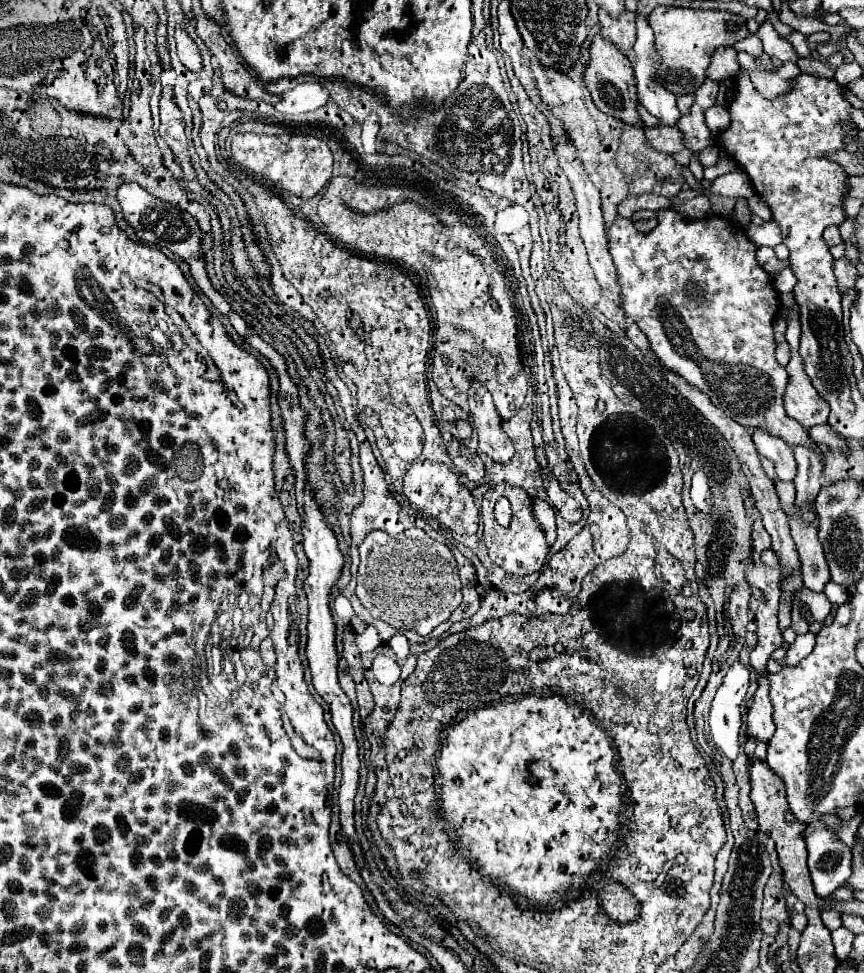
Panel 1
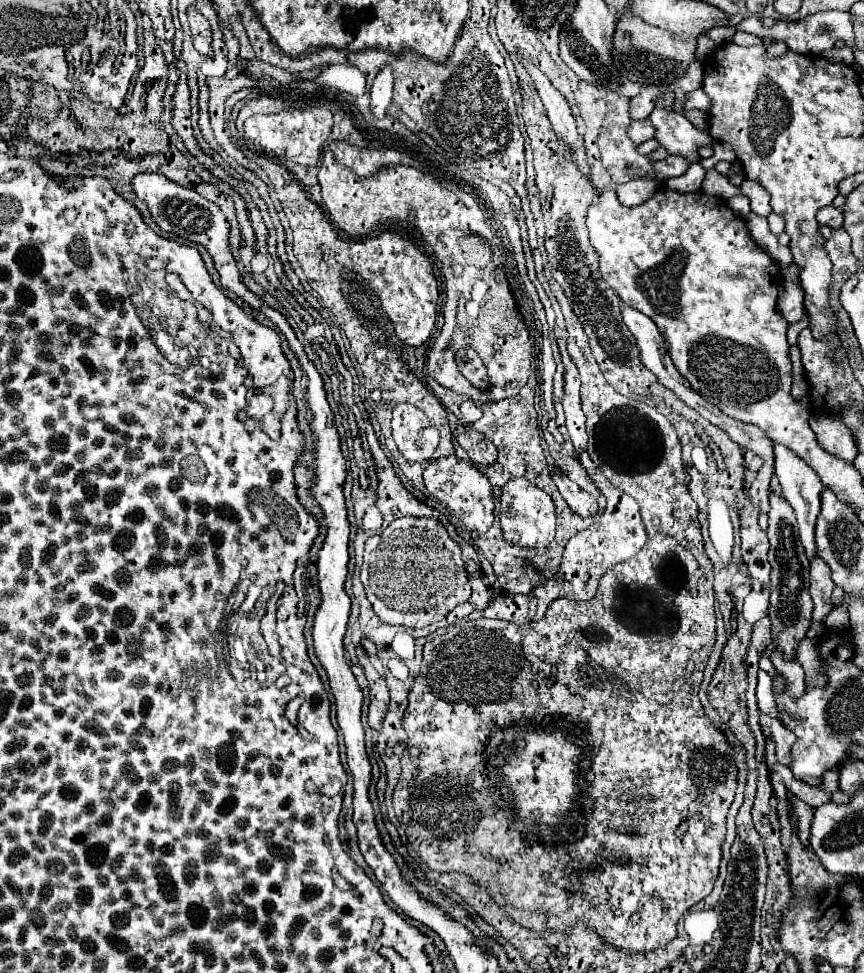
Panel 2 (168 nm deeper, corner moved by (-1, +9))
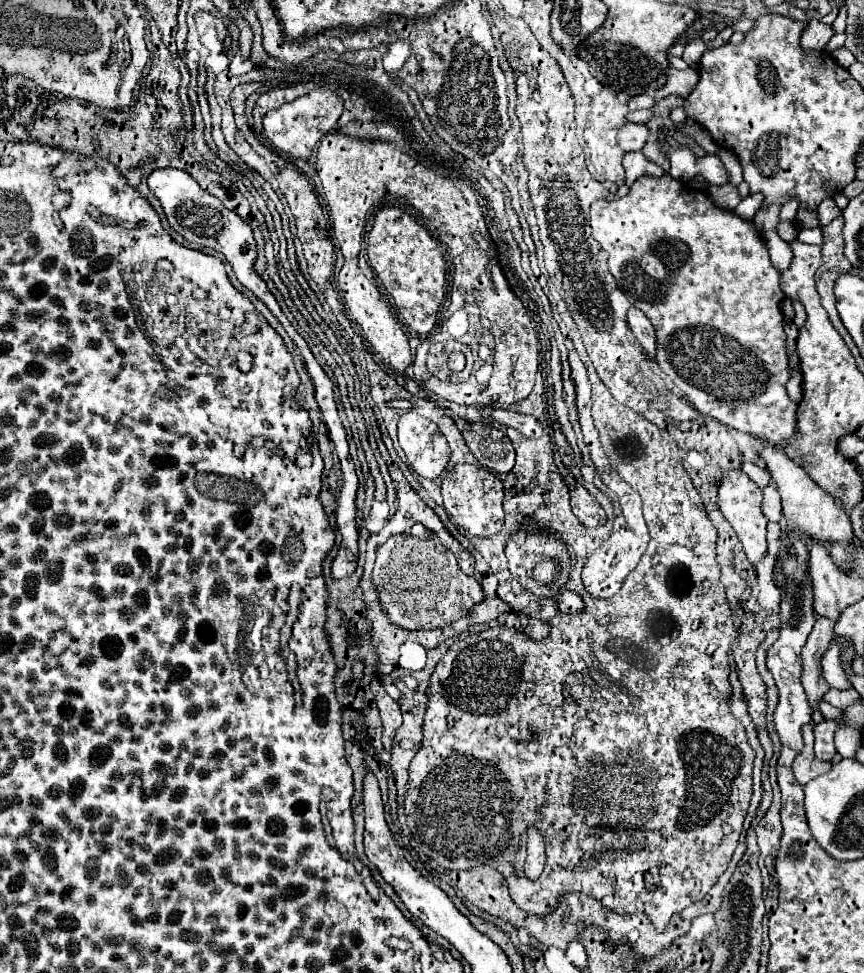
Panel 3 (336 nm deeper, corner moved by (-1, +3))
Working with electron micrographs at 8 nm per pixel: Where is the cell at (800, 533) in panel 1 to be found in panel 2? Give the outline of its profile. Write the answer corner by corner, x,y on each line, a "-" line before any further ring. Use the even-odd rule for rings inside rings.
811,558
811,578
809,578
811,586
811,598
815,602
815,608
813,608
813,620
815,622
823,622
825,614
831,610
829,606
829,598
831,598
831,592
835,588
833,580
831,580
831,570
829,566
819,558

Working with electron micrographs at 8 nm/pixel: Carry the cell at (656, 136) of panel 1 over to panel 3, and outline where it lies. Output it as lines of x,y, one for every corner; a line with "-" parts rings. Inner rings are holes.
623,124
623,128
617,134
617,144
623,152
641,150
645,146
645,140
649,136
649,130
645,124

